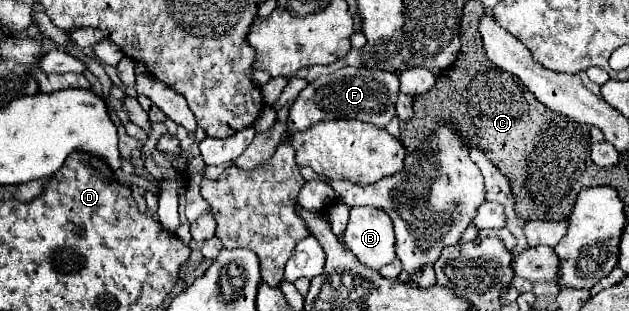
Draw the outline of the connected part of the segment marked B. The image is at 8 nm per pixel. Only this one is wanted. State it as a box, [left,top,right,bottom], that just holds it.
[340,206,396,270]

